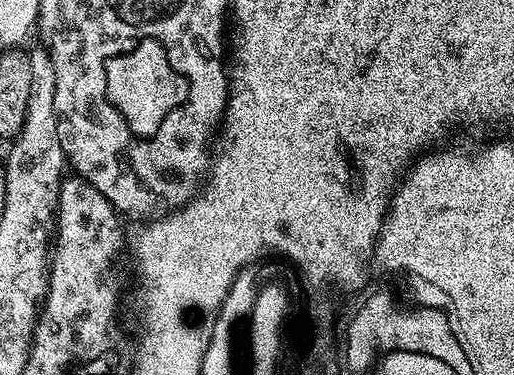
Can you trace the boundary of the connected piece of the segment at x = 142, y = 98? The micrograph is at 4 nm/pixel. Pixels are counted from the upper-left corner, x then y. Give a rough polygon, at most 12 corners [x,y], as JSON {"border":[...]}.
{"border":[[175,48],[111,58],[103,80],[139,132],[153,132],[191,74]]}

